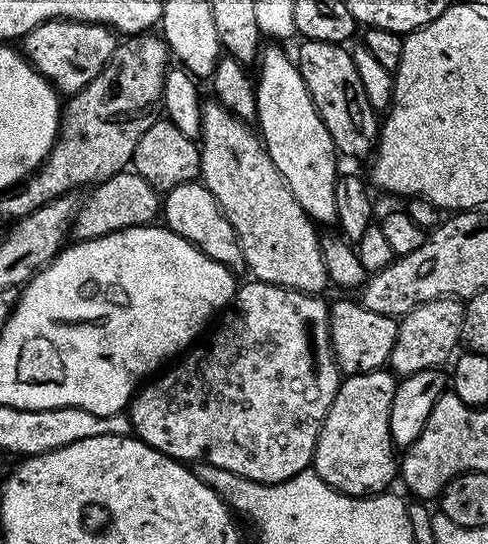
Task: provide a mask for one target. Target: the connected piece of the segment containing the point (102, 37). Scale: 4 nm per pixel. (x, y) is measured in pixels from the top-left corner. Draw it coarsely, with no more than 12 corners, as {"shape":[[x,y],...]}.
{"shape":[[49,19],[20,40],[66,97],[108,65],[111,28]]}

